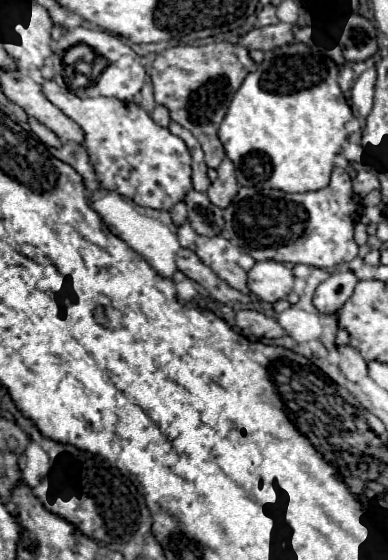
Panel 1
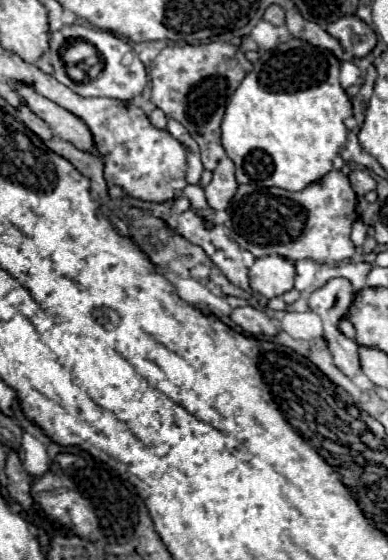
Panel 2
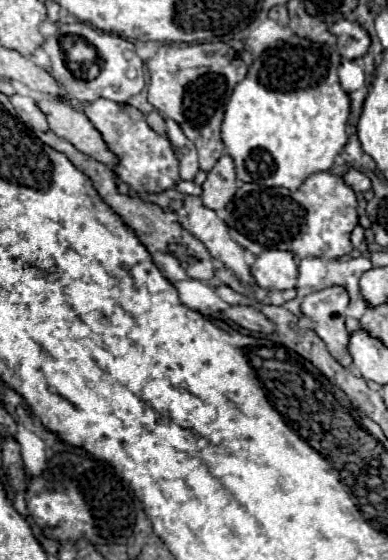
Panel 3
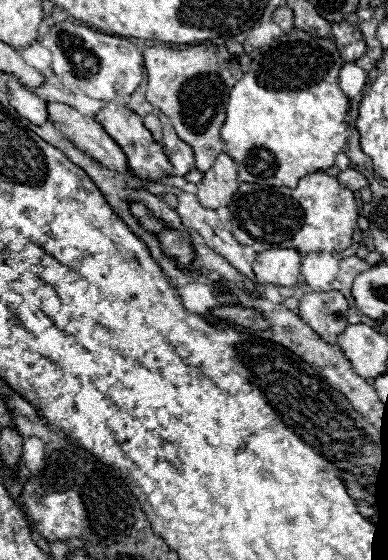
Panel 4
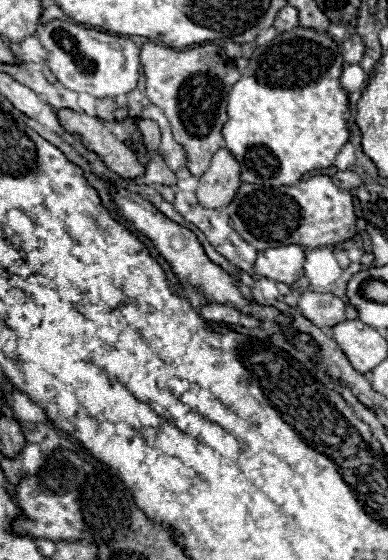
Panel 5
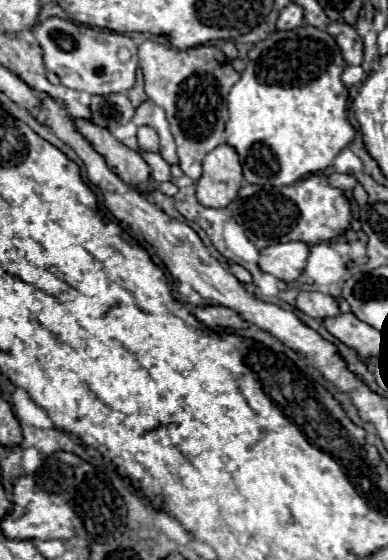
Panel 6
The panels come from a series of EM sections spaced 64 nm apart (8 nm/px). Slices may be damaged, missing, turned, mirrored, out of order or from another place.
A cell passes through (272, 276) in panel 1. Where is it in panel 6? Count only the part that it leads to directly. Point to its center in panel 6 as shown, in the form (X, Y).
(287, 261)

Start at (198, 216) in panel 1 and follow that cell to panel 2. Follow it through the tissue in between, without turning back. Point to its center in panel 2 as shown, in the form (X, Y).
(196, 194)

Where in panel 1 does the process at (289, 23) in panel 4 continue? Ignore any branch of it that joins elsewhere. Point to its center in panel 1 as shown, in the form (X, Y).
(269, 15)

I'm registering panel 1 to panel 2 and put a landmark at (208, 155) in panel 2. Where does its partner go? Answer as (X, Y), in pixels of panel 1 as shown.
(208, 155)

